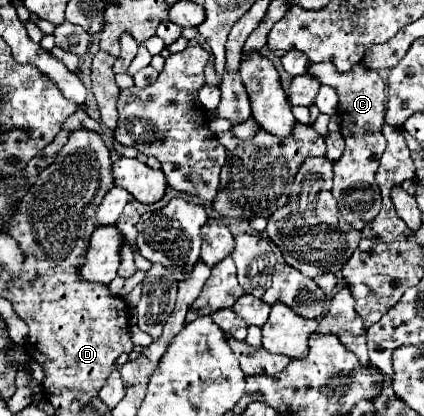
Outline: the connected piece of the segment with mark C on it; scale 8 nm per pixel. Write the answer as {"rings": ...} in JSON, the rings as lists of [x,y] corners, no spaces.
{"rings":[[[311,63],[309,73],[313,73],[321,85],[331,85],[339,93],[339,117],[341,135],[345,137],[345,153],[335,165],[333,177],[333,197],[337,199],[343,219],[353,225],[353,229],[363,229],[371,219],[377,217],[381,207],[381,193],[375,183],[375,171],[385,151],[385,137],[381,133],[385,117],[385,83],[377,71],[363,65],[355,65],[347,73],[337,73],[333,63]]]}

